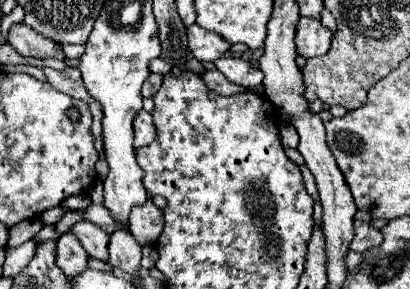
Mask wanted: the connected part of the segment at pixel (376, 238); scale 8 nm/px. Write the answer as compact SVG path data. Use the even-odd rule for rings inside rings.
M356 220L354 222L354 230L356 230L356 236L354 236L354 240L352 240L352 244L350 244L350 250L354 250L354 252L366 252L366 250L370 250L370 248L376 248L376 246L380 246L382 244L382 232L378 230L378 228L374 228L372 224L366 224L366 222L360 222L360 220Z

